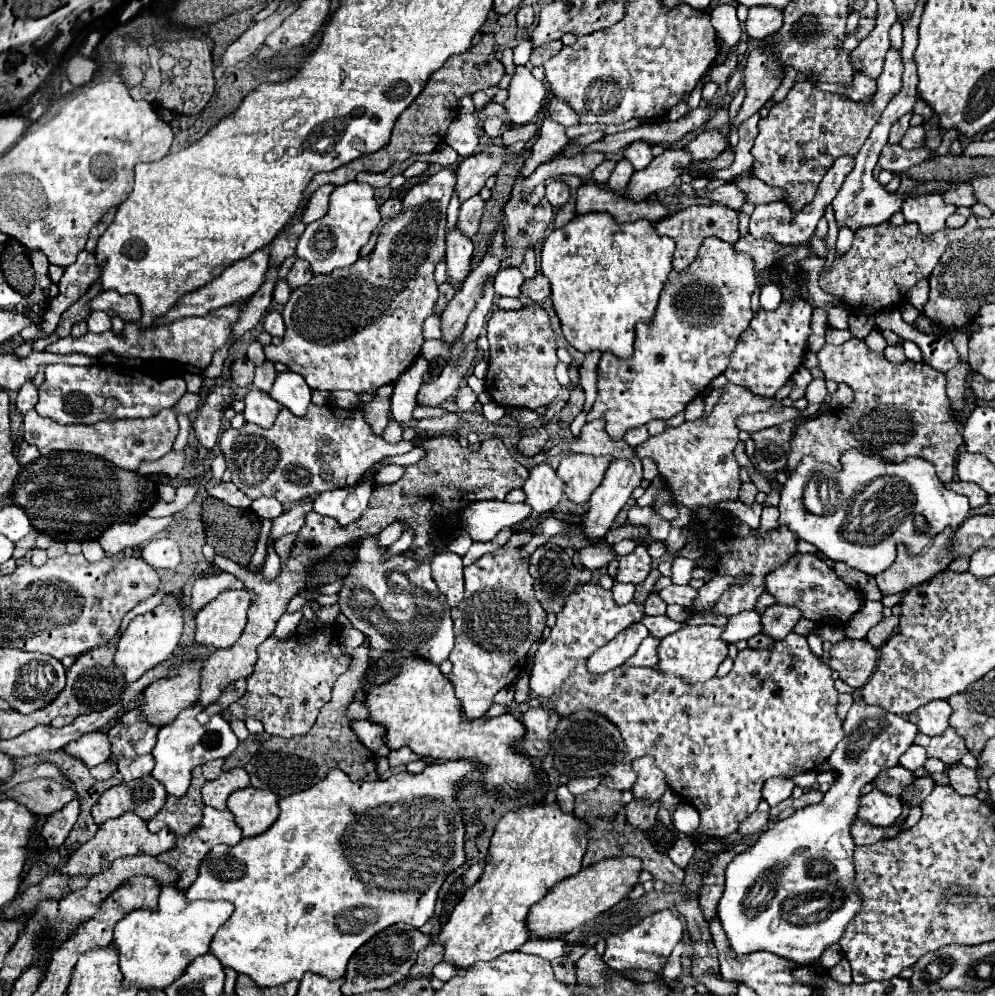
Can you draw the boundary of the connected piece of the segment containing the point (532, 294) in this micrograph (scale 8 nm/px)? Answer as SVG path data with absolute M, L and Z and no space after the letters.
M538 272L534 278L524 280L522 294L528 296L530 300L534 300L534 302L542 302L544 298L550 296L550 282L548 282L548 278L542 272Z

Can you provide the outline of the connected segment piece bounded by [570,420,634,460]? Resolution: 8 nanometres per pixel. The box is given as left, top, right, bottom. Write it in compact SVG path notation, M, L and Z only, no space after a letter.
M602 420L588 422L588 424L582 428L580 438L574 440L570 446L572 446L574 452L592 454L592 456L610 454L610 456L626 458L626 460L632 460L632 456L634 456L634 448L630 448L624 440L614 442L614 440L610 440L610 438L606 436Z

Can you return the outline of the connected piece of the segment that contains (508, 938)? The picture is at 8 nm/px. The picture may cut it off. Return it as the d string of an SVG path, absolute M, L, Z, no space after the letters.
M558 802L522 806L514 812L508 812L498 822L494 836L490 840L484 874L472 888L466 890L464 898L454 906L448 922L444 924L440 934L434 938L436 944L444 946L444 960L456 964L458 968L468 968L472 962L494 960L496 956L504 952L518 950L530 938L528 928L526 928L526 916L528 916L530 906L542 900L554 884L580 872L582 856L588 844L586 832L588 832L588 824L578 820L574 814L562 812Z

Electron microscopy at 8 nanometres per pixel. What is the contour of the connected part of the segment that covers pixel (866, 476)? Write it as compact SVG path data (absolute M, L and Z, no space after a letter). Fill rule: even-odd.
M848 450L840 456L840 468L834 468L826 462L818 462L814 456L804 456L804 460L798 464L798 468L794 468L788 474L786 484L782 486L782 496L778 504L780 512L779 524L792 528L792 532L796 532L802 540L814 544L822 554L826 554L830 560L834 562L844 562L850 568L856 568L864 574L876 576L882 570L886 570L894 558L896 558L896 546L902 542L908 552L912 556L920 554L926 544L940 534L942 530L946 530L950 526L950 530L956 530L966 514L970 514L970 506L968 500L964 500L962 494L956 494L952 490L946 490L944 484L938 480L934 466L924 460L924 458L914 458L910 456L904 462L886 462L882 456L876 454L862 454L858 450ZM808 480L818 480L818 496L824 504L824 514L816 516L810 514L804 504L802 504L802 494L804 494L804 486ZM920 514L926 518L928 522L928 530L918 530L914 526L914 516Z

